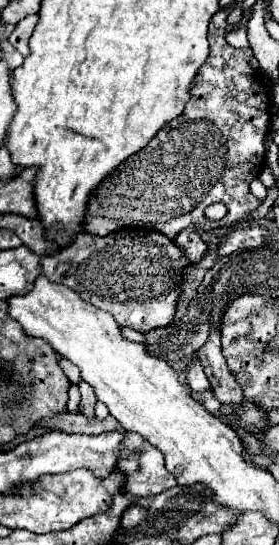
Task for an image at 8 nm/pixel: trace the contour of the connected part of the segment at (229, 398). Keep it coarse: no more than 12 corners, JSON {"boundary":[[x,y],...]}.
{"boundary":[[211,328],[197,358],[205,366],[213,396],[241,404],[243,392],[221,354],[217,328]]}

